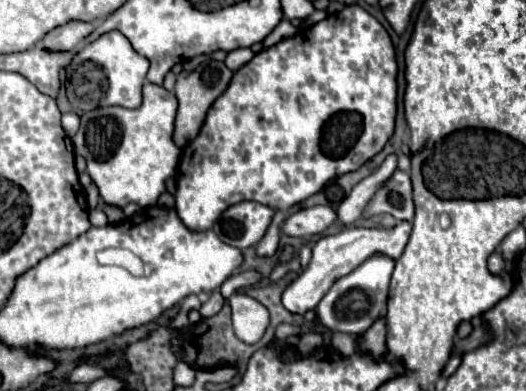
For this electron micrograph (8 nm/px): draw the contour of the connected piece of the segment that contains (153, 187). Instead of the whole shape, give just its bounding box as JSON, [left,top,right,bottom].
[72,84,180,206]

